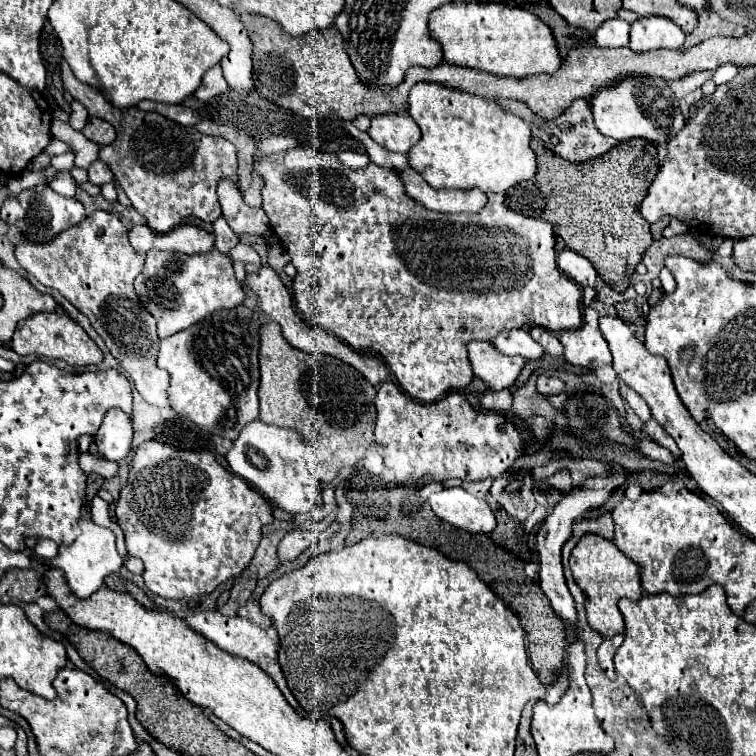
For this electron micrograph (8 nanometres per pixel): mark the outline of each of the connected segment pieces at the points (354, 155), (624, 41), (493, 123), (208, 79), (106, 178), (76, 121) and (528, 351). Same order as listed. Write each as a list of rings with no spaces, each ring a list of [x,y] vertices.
[[[339,152],[337,154],[341,158],[341,162],[347,166],[347,168],[363,168],[367,166],[371,160],[367,154],[359,154],[359,152]]]
[[[619,18],[605,20],[595,30],[595,42],[601,48],[621,48],[629,44],[629,22],[623,22]]]
[[[417,82],[409,92],[409,114],[421,128],[421,140],[409,150],[409,164],[433,188],[479,188],[483,192],[505,192],[537,174],[537,158],[531,150],[531,128],[519,116],[505,112],[497,102],[479,98],[457,88],[435,82]]]
[[[217,64],[217,66],[213,66],[213,68],[203,76],[203,82],[201,82],[201,86],[197,88],[195,96],[197,96],[199,100],[205,100],[205,102],[207,102],[207,100],[211,100],[211,98],[223,94],[227,88],[229,88],[229,86],[227,86],[227,80],[225,80],[225,76],[223,76],[223,68]]]
[[[93,162],[89,168],[87,168],[87,174],[89,174],[89,182],[91,184],[105,184],[105,182],[111,182],[113,180],[113,174],[111,170],[101,162]]]
[[[73,100],[73,102],[71,102],[71,116],[69,116],[69,124],[71,124],[75,130],[81,130],[87,118],[89,118],[89,114],[85,112],[85,108],[83,108],[77,100]]]
[[[509,330],[509,332],[501,332],[497,334],[497,338],[491,340],[491,344],[507,354],[507,356],[523,356],[525,360],[541,360],[545,356],[541,344],[537,344],[529,332],[525,330]]]

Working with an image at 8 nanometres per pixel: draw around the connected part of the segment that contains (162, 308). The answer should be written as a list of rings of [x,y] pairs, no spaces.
[[[219,250],[205,254],[177,254],[177,252],[147,252],[143,272],[135,278],[135,292],[145,308],[157,316],[159,338],[173,336],[191,324],[197,324],[207,314],[223,308],[235,308],[245,300],[241,284],[237,284],[231,260]]]

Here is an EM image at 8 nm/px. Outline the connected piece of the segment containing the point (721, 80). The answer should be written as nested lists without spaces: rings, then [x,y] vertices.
[[[721,64],[721,66],[715,70],[715,74],[713,74],[715,84],[725,84],[725,82],[733,80],[733,78],[737,76],[737,70],[739,70],[737,64]]]

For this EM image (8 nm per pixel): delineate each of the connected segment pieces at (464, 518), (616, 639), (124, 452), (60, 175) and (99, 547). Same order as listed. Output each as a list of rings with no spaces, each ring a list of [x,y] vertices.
[[[445,488],[439,494],[431,494],[429,504],[441,520],[453,524],[455,528],[485,534],[495,528],[495,514],[491,506],[463,488]]]
[[[617,634],[613,638],[605,638],[603,644],[597,650],[599,666],[605,672],[605,676],[611,678],[611,680],[617,680],[617,672],[615,672],[615,666],[613,666],[613,656],[615,656],[617,648],[621,646],[621,642],[623,642],[623,634]]]
[[[113,408],[113,410],[109,410],[109,412],[107,412],[107,416],[105,416],[105,420],[103,420],[103,424],[101,424],[101,428],[99,428],[99,432],[97,432],[97,434],[95,434],[94,436],[84,435],[79,438],[78,440],[79,452],[80,452],[80,440],[85,440],[84,442],[85,444],[83,444],[84,446],[86,445],[88,446],[88,444],[86,443],[90,443],[91,440],[91,442],[95,442],[95,444],[97,444],[97,448],[99,448],[99,454],[101,454],[103,458],[107,458],[107,460],[113,460],[113,462],[123,462],[123,460],[125,460],[125,458],[129,456],[129,452],[131,452],[131,436],[133,436],[133,430],[131,430],[131,420],[129,420],[129,416],[127,416],[125,412],[121,412],[121,410],[117,410],[117,408]]]
[[[67,170],[57,172],[57,174],[49,180],[49,186],[51,186],[55,192],[63,194],[63,196],[75,196],[75,188],[77,188],[73,176],[71,176]]]
[[[81,520],[79,528],[81,528],[79,538],[69,546],[61,546],[59,554],[53,560],[49,560],[49,568],[57,568],[63,572],[69,590],[77,598],[89,598],[105,584],[103,582],[105,576],[117,572],[123,566],[123,560],[115,550],[115,534],[109,528],[101,528],[91,520]]]

